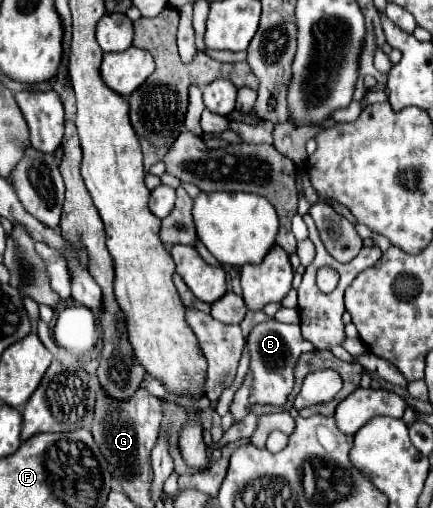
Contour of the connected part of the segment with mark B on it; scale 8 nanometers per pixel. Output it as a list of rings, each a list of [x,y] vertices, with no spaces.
[[[265,320],[257,324],[247,336],[247,350],[251,356],[249,372],[245,374],[245,380],[235,392],[235,400],[231,404],[231,414],[235,416],[235,422],[241,422],[253,404],[283,406],[295,386],[297,360],[301,354],[313,352],[313,344],[301,336],[299,326],[281,324],[277,320]]]

